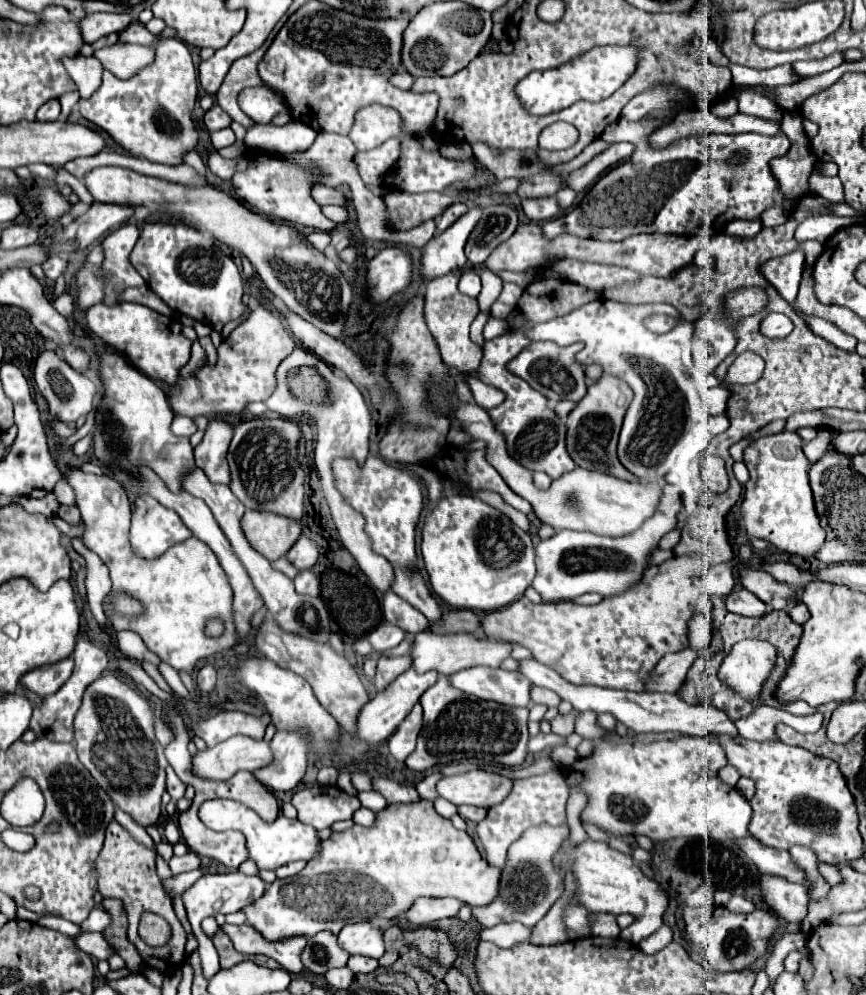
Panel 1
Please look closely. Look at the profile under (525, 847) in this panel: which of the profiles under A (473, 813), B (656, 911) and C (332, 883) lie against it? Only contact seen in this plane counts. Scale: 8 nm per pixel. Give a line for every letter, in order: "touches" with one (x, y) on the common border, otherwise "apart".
A: apart
B: touches (555, 855)
C: touches (497, 893)

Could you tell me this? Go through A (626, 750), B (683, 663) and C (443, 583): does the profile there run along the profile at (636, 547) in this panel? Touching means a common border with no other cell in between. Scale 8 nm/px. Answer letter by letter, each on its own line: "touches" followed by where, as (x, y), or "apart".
A: apart
B: apart
C: touches (535, 565)

